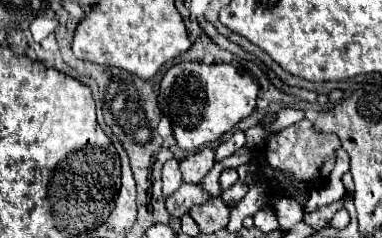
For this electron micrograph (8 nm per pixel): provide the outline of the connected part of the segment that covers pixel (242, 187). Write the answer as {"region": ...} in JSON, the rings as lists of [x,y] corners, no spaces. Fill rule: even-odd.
{"region":[[[238,181],[235,185],[227,189],[227,191],[221,193],[221,199],[223,199],[225,203],[229,203],[229,201],[241,201],[241,199],[245,197],[248,189],[248,185]]]}

